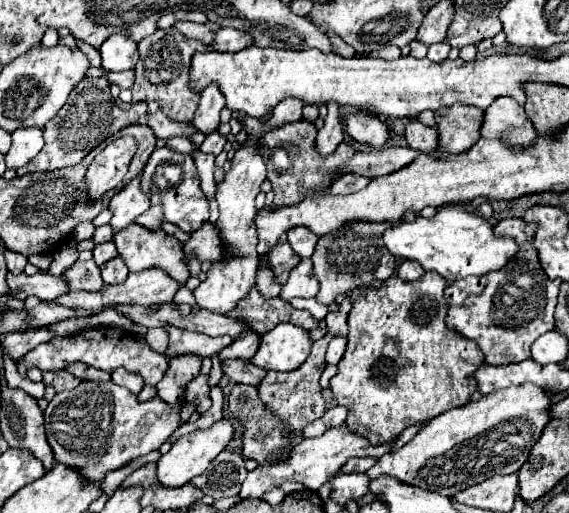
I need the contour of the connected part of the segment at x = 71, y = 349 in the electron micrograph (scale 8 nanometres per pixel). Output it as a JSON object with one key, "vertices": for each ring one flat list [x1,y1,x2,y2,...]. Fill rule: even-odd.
{"vertices":[[91,328,91,330,77,332,73,336,63,336,63,338,55,336,51,342,39,344,27,356,23,356,23,360,17,362,17,368,19,368,19,374,25,376,27,368,31,368,31,366,37,366,43,372,59,372,75,362,83,362,83,364,103,370,107,374,111,374,115,368,121,366,129,372,141,374,145,384,149,384,149,386,155,386,163,378,163,372,167,370,165,356,153,352,147,342,135,340,135,336,131,336,129,332,119,330,119,328]]}

